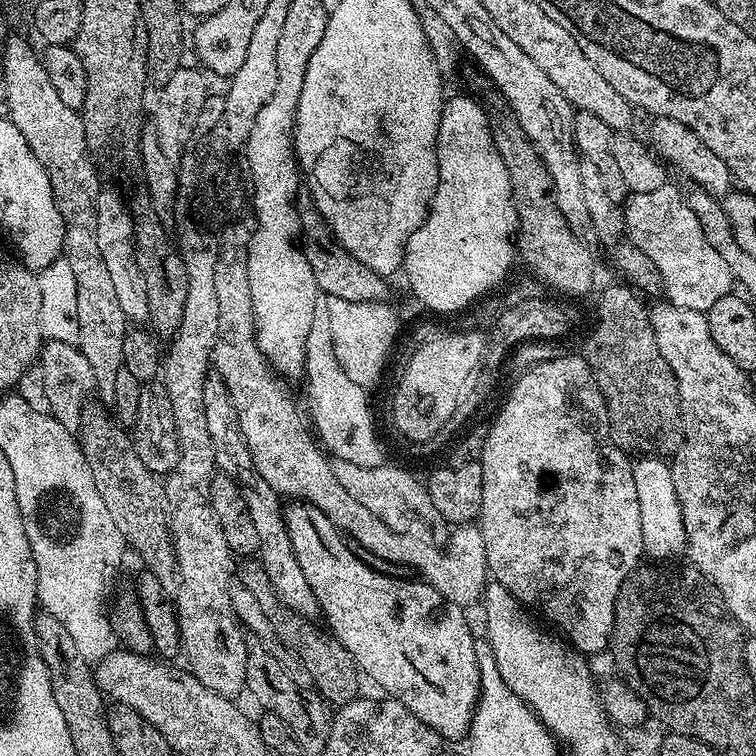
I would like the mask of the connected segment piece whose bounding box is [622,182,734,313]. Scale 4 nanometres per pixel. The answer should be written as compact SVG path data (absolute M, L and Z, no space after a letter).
M672 182L658 186L658 190L650 190L650 194L631 193L623 201L622 207L627 239L640 247L652 259L654 266L658 266L667 303L707 313L718 298L733 291L730 266L722 254L718 254L718 250L706 242L694 210Z

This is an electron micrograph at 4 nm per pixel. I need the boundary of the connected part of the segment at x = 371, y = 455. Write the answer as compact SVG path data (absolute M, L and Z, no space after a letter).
M320 294L314 306L314 322L306 338L306 362L302 383L308 387L308 408L312 411L311 423L319 443L335 459L354 462L354 466L378 466L385 459L376 437L376 424L372 421L372 408L368 405L369 393L358 382L346 378L346 370L338 366L334 354L334 334L330 334L329 297Z

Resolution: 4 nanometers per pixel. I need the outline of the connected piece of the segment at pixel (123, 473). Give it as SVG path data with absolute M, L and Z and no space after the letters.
M90 398L82 406L78 439L82 454L86 454L90 474L94 474L94 486L98 486L98 495L102 497L102 502L106 505L114 526L118 526L118 534L122 534L125 545L131 551L133 548L140 555L140 560L144 563L143 567L147 572L154 574L154 578L161 580L165 586L171 585L176 579L176 555L168 525L168 503L161 477L157 473L146 470L146 466L142 466L142 458L138 458L138 454L132 448L131 435L116 423L109 409L97 399Z

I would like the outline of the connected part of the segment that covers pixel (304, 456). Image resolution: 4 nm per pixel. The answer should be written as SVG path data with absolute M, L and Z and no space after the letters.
M247 225L229 228L224 236L223 252L220 253L214 281L218 293L218 338L212 351L212 368L220 375L222 382L226 382L226 390L230 390L230 402L234 402L238 426L242 426L242 438L246 438L246 446L250 446L250 458L254 458L258 474L270 482L272 489L281 498L311 504L322 510L333 526L353 545L361 549L364 547L365 553L373 552L378 559L388 564L405 564L413 568L416 571L413 573L423 577L428 585L438 590L438 594L445 596L451 604L479 605L484 595L484 586L489 583L490 573L486 562L486 542L475 523L453 527L448 545L444 549L435 548L419 540L416 534L405 534L386 526L378 514L370 514L366 506L350 498L350 494L342 490L338 478L334 478L332 460L318 443L309 421L300 417L284 385L287 383L268 363L256 341L254 302L250 298L248 277L251 241L252 231L247 229Z

